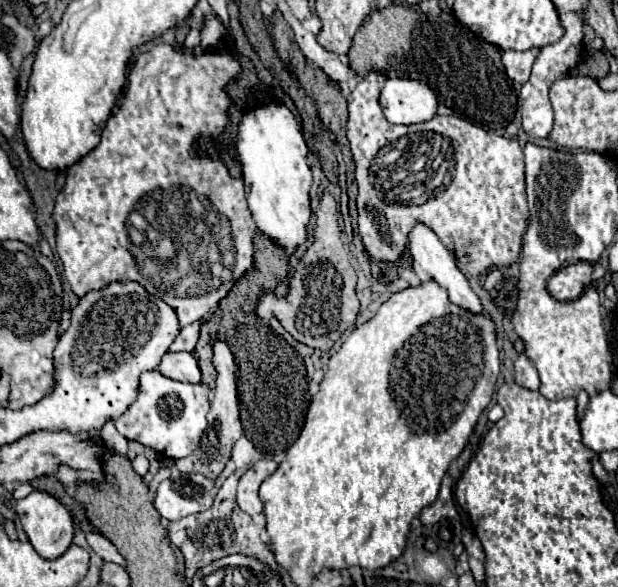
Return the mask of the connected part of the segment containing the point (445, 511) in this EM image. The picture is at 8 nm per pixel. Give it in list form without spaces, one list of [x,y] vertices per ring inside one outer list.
[[[446,476],[442,480],[440,492],[438,492],[438,498],[434,500],[434,504],[426,506],[420,512],[422,524],[430,526],[430,524],[436,524],[442,518],[454,518],[456,516],[456,506],[454,506],[454,496],[452,496],[452,484],[454,484],[454,480],[450,476]]]

